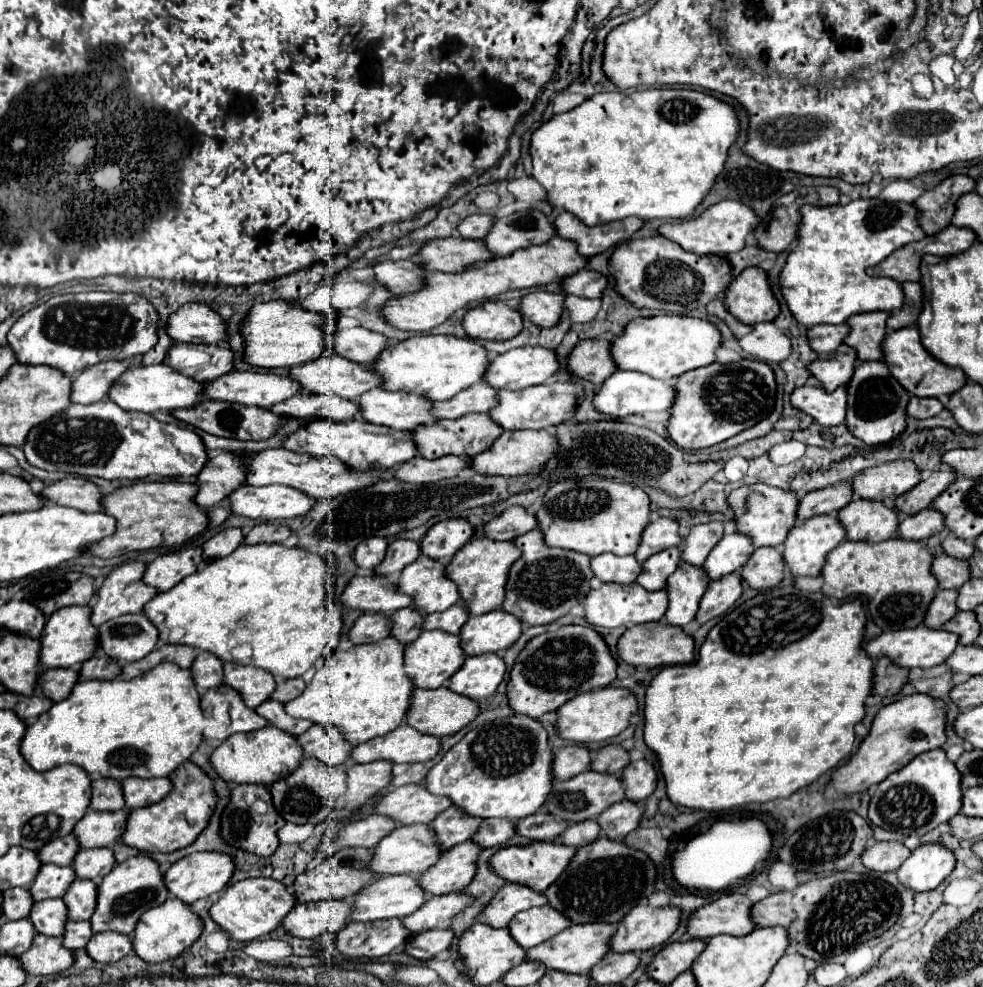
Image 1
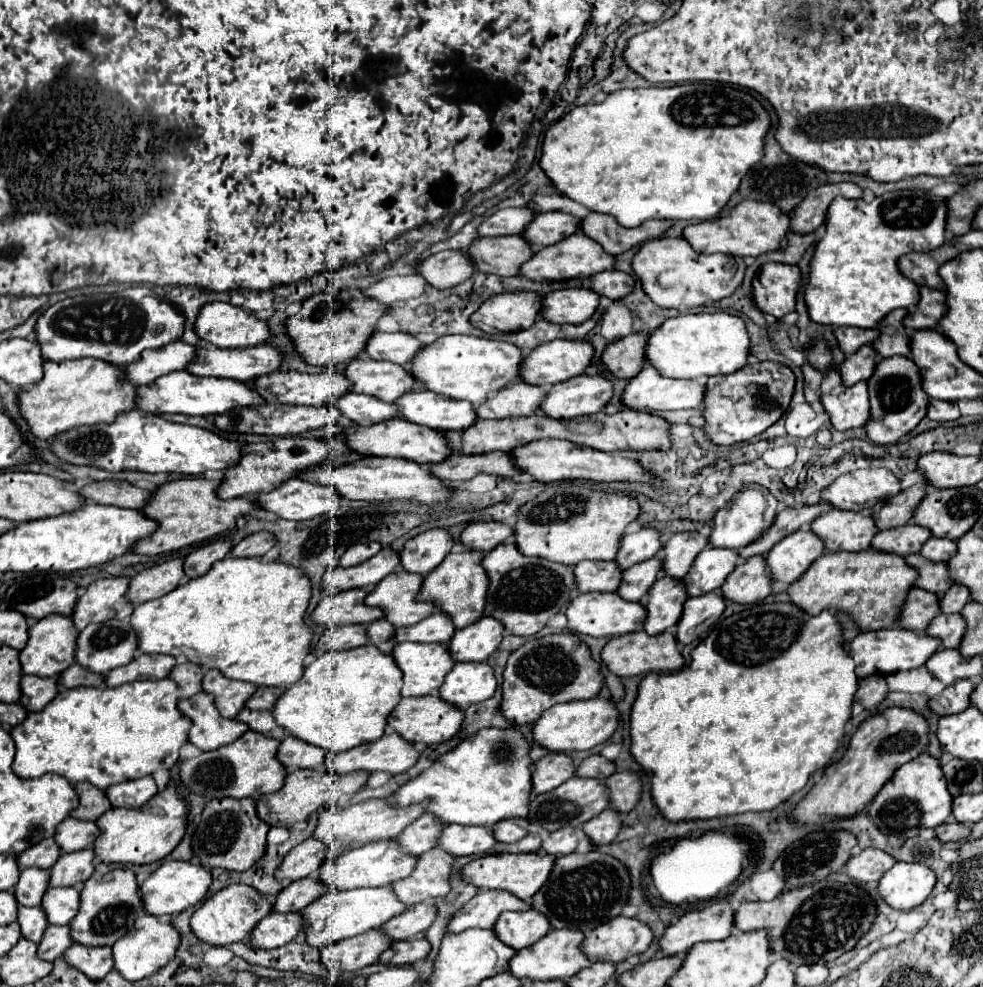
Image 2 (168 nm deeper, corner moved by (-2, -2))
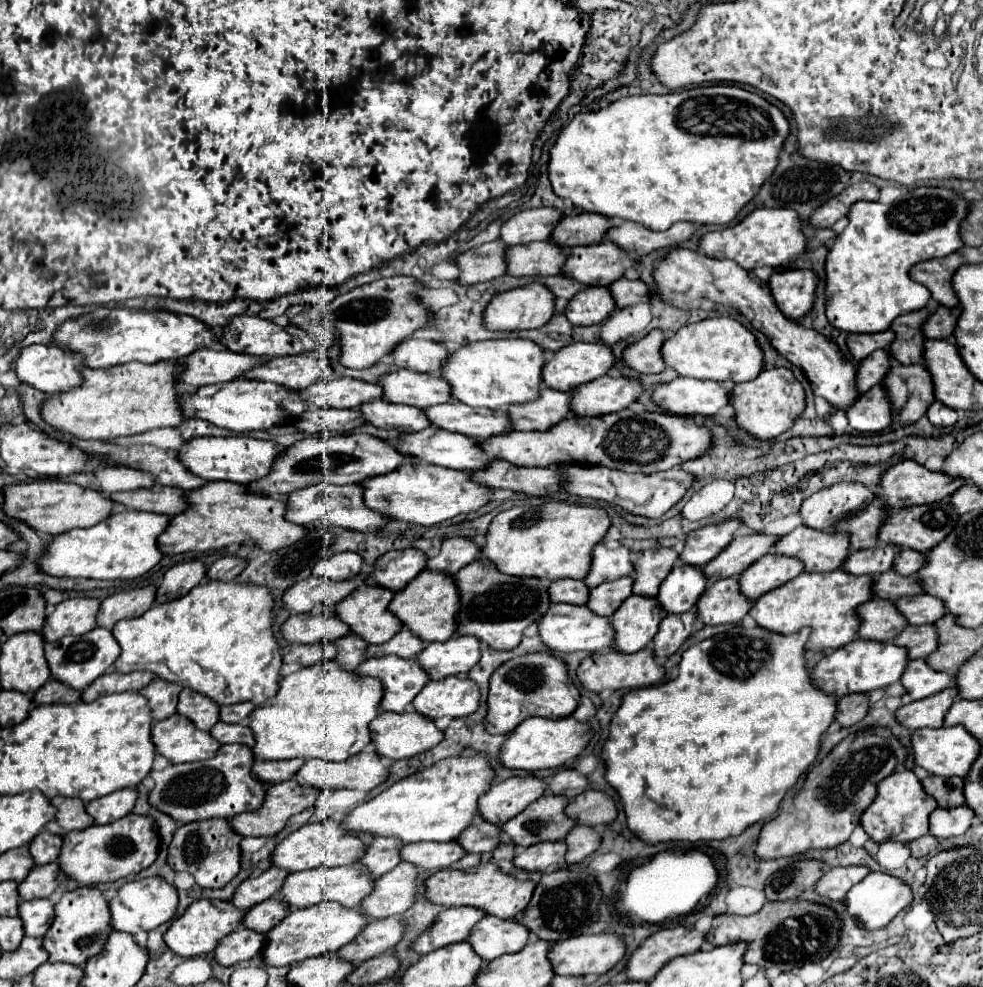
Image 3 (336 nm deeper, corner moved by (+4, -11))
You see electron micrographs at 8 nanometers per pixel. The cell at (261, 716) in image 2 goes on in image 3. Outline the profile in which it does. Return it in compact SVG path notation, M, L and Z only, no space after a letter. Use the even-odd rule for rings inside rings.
M218 721L214 725L214 729L210 731L210 735L214 739L218 739L218 743L222 743L222 745L224 743L240 743L240 745L248 745L248 747L254 745L252 731L246 725L228 725L228 723Z

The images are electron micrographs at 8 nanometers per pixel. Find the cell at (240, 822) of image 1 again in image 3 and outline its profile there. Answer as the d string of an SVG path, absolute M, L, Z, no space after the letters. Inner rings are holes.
M228 819L200 821L192 825L180 825L174 833L172 843L168 845L166 863L176 871L186 871L194 875L196 883L204 889L220 889L230 883L240 871L240 835L234 833L228 825Z

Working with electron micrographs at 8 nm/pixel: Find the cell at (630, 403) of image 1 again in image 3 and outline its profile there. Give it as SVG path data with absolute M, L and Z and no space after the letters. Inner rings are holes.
M678 377L670 383L658 385L654 401L674 415L716 415L730 403L732 389L716 381L702 381L692 377Z

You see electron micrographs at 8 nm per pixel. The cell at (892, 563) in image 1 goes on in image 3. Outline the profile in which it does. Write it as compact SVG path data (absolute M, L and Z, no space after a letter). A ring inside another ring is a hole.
M836 569L832 573L800 573L796 579L788 581L780 589L774 589L770 593L764 593L764 597L756 599L750 617L756 621L758 627L770 629L780 635L796 633L802 627L810 627L810 639L806 643L806 651L830 651L840 645L848 645L848 641L856 639L858 621L854 615L856 605L872 599L868 593L872 589L872 577L870 575L850 575L842 569Z

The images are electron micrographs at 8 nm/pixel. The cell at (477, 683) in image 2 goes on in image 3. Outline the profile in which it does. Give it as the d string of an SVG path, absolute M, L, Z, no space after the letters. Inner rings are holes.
M448 677L444 681L428 681L412 701L416 713L438 717L466 717L480 705L480 693L474 681L462 677Z

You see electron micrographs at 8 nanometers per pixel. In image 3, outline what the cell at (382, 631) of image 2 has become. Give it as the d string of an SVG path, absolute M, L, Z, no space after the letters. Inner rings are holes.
M346 635L340 637L336 641L328 641L330 645L336 647L336 657L334 661L344 669L344 671L354 671L362 661L364 661L364 649L366 649L366 641L362 637L354 637L354 635Z

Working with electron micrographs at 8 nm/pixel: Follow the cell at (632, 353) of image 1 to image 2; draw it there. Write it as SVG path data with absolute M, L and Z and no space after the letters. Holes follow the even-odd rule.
M682 314L662 322L652 334L648 334L644 360L652 364L660 376L696 380L704 376L730 374L746 366L748 358L748 334L744 322L736 316L714 314Z

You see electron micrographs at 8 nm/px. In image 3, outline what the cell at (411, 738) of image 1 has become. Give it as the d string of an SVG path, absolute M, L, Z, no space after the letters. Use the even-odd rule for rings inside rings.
M358 753L352 755L350 759L342 763L330 763L330 761L320 761L320 759L308 759L294 775L294 779L300 785L314 787L314 789L358 789L358 791L372 791L378 787L382 781L388 777L388 761L382 757L376 757L376 753Z

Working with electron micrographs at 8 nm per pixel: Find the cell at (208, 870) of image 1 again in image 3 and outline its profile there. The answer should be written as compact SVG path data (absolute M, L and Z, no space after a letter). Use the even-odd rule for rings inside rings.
M146 877L136 881L126 881L118 893L108 901L110 909L110 925L114 931L136 935L140 929L150 931L158 925L170 921L178 907L178 895L172 885L168 885L162 877Z

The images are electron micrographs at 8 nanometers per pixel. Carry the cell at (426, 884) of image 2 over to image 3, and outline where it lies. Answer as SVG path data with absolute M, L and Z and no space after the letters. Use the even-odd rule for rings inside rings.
M400 863L392 871L378 877L372 893L362 899L362 913L370 919L384 919L404 913L414 903L416 873L418 869L412 869L412 865Z

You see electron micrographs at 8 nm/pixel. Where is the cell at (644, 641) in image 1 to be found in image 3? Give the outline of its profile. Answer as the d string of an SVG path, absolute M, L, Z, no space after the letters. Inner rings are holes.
M642 649L640 653L630 653L630 655L608 651L600 657L594 657L594 655L586 657L576 669L576 675L582 687L586 687L592 693L600 693L604 689L618 691L618 689L638 689L638 687L656 685L664 679L664 669L654 663L654 653L650 649Z

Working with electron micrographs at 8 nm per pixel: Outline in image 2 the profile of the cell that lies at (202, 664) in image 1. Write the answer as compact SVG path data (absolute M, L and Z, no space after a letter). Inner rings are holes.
M194 662L178 664L170 674L170 678L182 688L182 698L190 698L190 696L202 692L202 676L204 676L202 666L194 664Z

